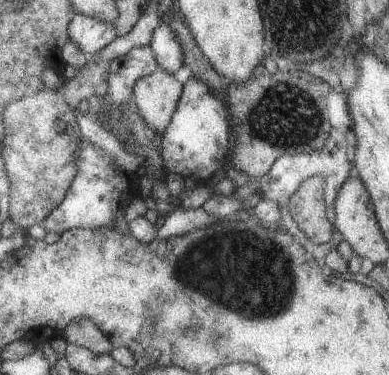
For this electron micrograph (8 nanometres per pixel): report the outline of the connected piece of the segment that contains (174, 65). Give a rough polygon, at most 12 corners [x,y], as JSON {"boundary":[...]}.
{"boundary":[[166,20],[151,35],[155,62],[175,74],[182,54]]}

